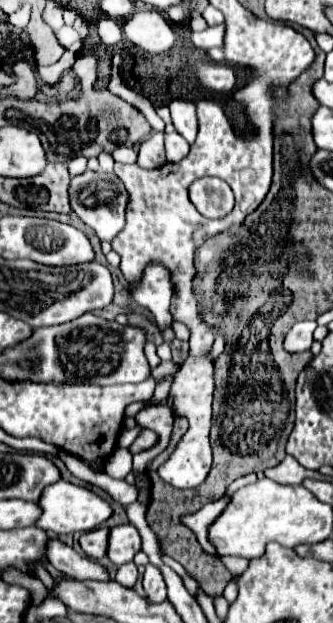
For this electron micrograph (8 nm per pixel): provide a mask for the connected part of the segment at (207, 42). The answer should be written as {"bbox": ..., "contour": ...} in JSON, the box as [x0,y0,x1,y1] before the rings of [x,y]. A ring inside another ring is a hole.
{"bbox":[192,24,226,50],"contour":[[[218,24],[218,26],[208,26],[204,32],[194,32],[192,34],[192,44],[202,48],[202,50],[210,50],[210,48],[222,48],[224,44],[224,34],[226,34],[226,26]]]}

